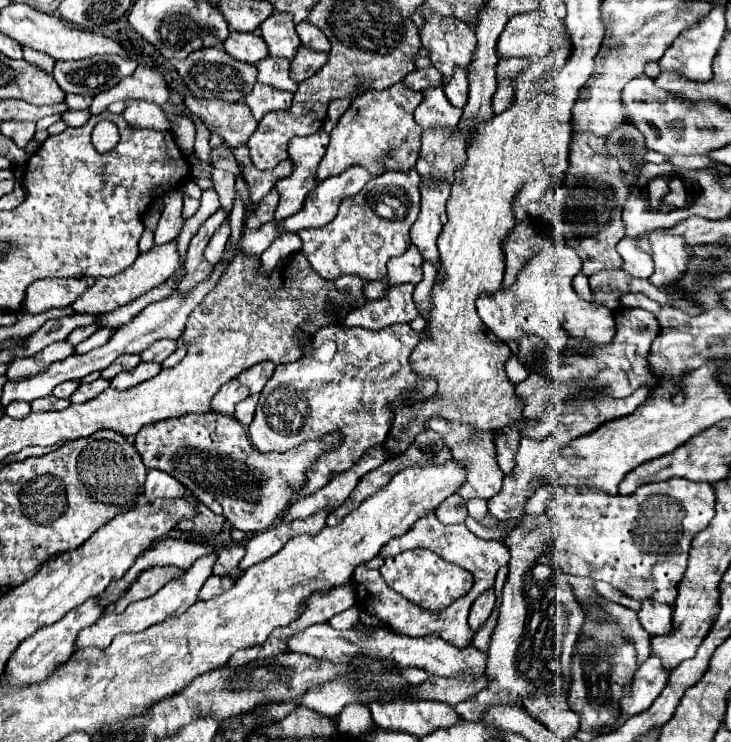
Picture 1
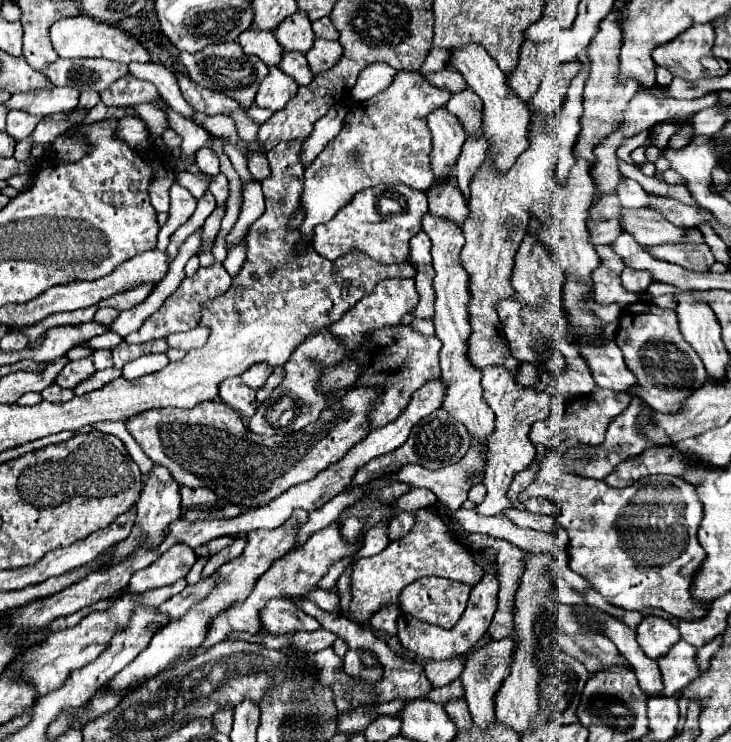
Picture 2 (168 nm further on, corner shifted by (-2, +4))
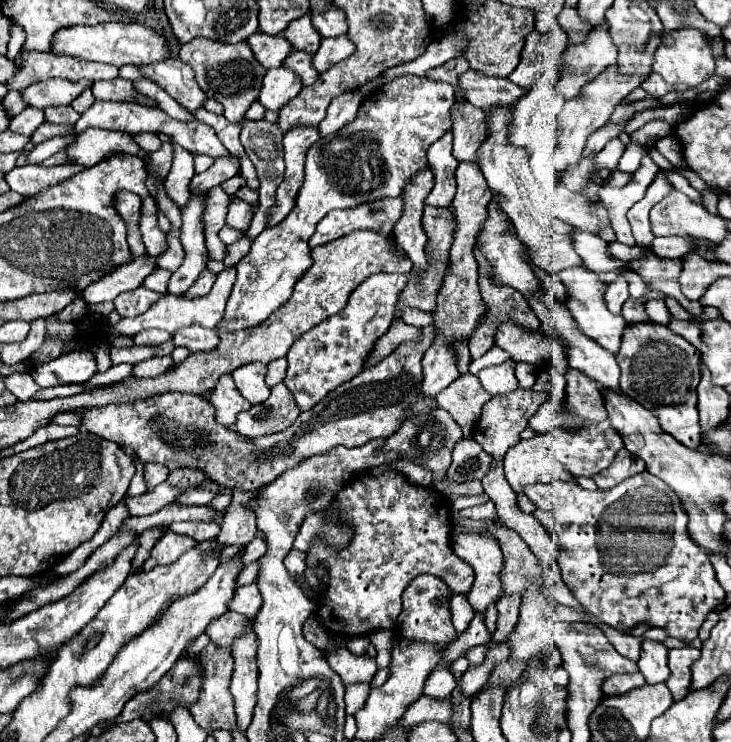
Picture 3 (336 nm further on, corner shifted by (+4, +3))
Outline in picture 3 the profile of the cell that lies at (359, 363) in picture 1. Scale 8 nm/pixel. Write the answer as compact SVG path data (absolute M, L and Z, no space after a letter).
M277 384L271 388L271 396L265 402L239 414L235 428L245 438L257 438L289 428L299 414L301 410L297 408L293 394L289 394L285 384Z

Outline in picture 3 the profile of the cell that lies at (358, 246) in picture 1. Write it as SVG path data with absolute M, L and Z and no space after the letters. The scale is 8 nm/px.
M383 198L371 204L361 204L351 210L331 210L311 236L309 246L317 248L335 238L341 238L353 230L379 230L385 236L393 234L393 226L401 216L401 198Z

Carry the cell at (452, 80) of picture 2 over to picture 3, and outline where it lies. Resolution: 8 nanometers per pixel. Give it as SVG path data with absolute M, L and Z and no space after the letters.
M475 70L461 74L459 84L463 88L465 98L485 112L489 112L495 106L513 106L517 98L525 94L525 88L513 84L509 78L483 76Z

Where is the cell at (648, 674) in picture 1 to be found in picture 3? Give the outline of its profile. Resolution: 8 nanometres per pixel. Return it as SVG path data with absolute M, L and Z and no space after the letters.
M673 648L669 650L669 668L671 668L671 678L665 682L667 688L671 690L675 702L685 698L691 686L691 664L701 656L699 648Z

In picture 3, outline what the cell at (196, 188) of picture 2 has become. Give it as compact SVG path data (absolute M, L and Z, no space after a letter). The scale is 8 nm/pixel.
M225 156L225 158L217 158L215 164L201 174L195 174L195 178L191 180L191 188L199 190L199 192L207 192L215 186L221 186L225 180L237 176L241 170L241 164L235 156Z

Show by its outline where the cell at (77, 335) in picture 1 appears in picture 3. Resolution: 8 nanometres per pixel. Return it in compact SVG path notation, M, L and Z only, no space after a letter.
M139 286L135 290L121 293L115 300L115 310L122 317L135 317L146 312L153 302L157 302L159 294L153 294L151 290Z

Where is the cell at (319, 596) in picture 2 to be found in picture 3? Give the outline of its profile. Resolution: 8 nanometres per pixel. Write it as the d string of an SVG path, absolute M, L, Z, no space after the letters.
M291 550L287 556L285 556L285 566L287 570L291 572L291 576L295 576L295 572L303 572L307 566L305 566L305 552L299 552L299 550Z

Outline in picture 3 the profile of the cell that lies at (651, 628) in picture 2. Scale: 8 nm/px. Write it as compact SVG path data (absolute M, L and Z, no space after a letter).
M643 640L641 644L641 658L637 662L639 672L645 676L647 684L665 682L669 678L669 666L667 666L667 648L661 642Z

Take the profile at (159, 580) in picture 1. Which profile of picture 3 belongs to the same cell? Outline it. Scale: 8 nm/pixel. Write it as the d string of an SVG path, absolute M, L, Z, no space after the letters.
M167 530L163 534L163 538L155 544L149 560L143 564L143 570L151 570L157 564L173 564L185 550L189 550L193 546L193 538L183 536L183 534L175 534L173 530Z

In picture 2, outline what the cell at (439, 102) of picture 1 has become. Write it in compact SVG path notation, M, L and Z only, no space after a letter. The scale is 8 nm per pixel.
M435 109L427 117L431 135L433 135L433 151L431 151L431 169L435 173L435 181L441 181L451 173L455 165L461 145L465 141L465 129L459 125L459 119L447 109Z

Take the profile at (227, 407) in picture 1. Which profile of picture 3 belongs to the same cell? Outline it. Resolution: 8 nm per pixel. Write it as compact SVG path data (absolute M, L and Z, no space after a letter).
M223 374L219 382L215 384L213 392L209 392L209 402L213 404L215 418L221 426L233 426L237 420L237 414L243 410L249 410L251 404L239 394L231 374Z

